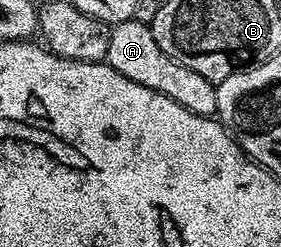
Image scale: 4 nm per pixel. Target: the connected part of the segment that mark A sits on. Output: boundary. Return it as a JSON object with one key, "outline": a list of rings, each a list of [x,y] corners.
{"outline":[[[139,18],[126,20],[111,28],[109,50],[105,61],[108,66],[117,70],[117,74],[125,74],[125,78],[129,78],[129,82],[141,82],[141,86],[149,86],[149,90],[157,90],[157,94],[169,98],[171,103],[185,106],[185,110],[192,112],[197,118],[214,117],[217,113],[216,85],[211,84],[205,78],[201,78],[201,74],[193,74],[193,70],[181,66],[181,62],[169,58],[169,54],[165,54],[165,50],[161,50],[161,46],[157,46],[157,38],[153,38],[150,23],[143,21],[142,24],[141,20]]]}

